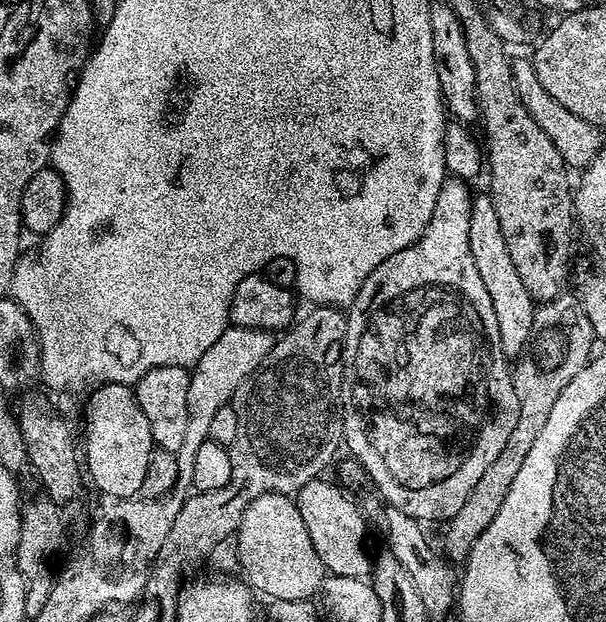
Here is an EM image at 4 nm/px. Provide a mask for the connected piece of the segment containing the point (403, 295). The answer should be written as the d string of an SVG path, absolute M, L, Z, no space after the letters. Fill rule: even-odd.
M458 178L444 179L441 190L435 199L433 214L429 218L429 226L423 231L422 238L417 242L413 242L413 246L409 246L405 250L397 250L397 254L385 258L385 262L381 262L381 266L377 266L377 270L373 270L373 274L369 274L369 278L365 278L357 298L352 302L349 311L346 313L347 333L343 339L343 438L345 448L352 452L348 453L354 457L359 467L369 477L369 480L371 476L372 482L379 487L380 494L388 500L386 503L390 507L401 510L420 522L428 522L427 520L446 522L453 518L453 514L457 514L457 510L461 510L465 498L469 498L469 490L473 490L473 486L477 486L477 481L481 479L481 474L485 474L485 470L489 470L489 465L497 459L497 454L501 454L502 448L505 447L505 442L509 442L509 434L513 434L513 426L517 426L517 414L519 413L519 399L515 393L513 368L509 363L509 357L503 352L501 334L497 334L497 314L493 314L493 302L489 302L489 294L485 291L485 282L481 282L481 274L477 274L477 266L473 263L473 250L469 250L469 218L471 217L473 192L470 192L467 188L470 187Z

